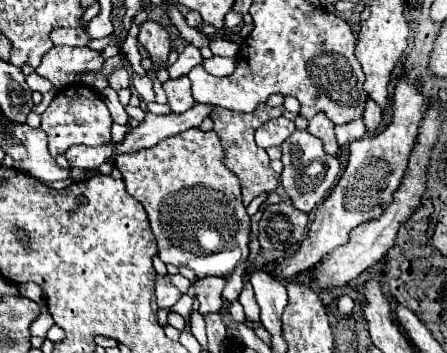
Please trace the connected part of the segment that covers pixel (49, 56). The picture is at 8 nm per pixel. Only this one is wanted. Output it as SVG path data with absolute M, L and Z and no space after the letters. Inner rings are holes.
M52 47L36 67L36 73L50 79L56 89L64 89L74 83L78 73L100 71L104 61L102 53L90 47Z

